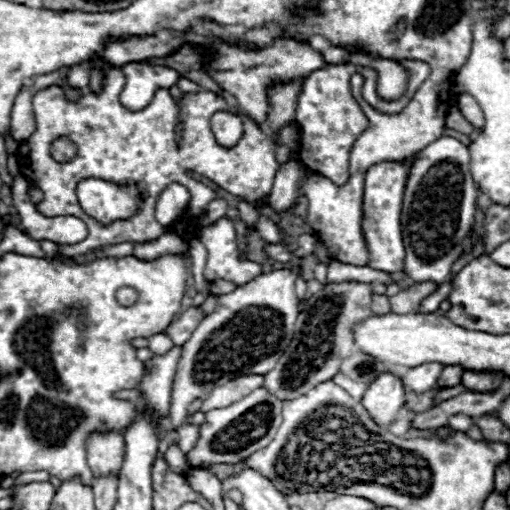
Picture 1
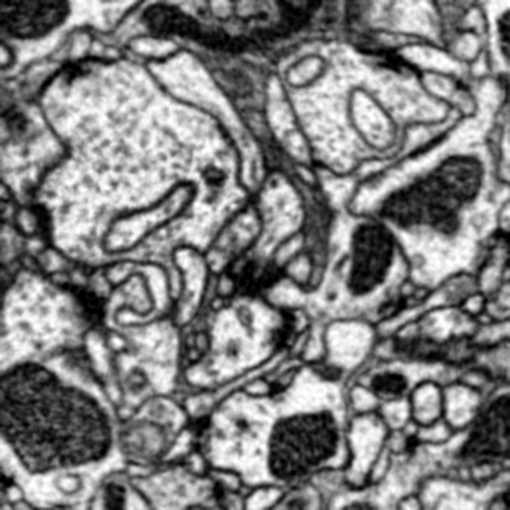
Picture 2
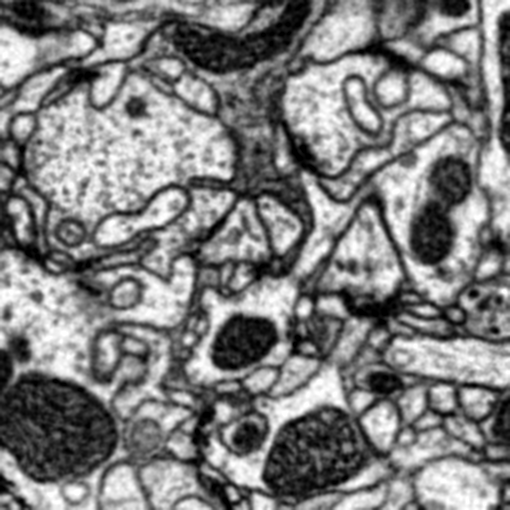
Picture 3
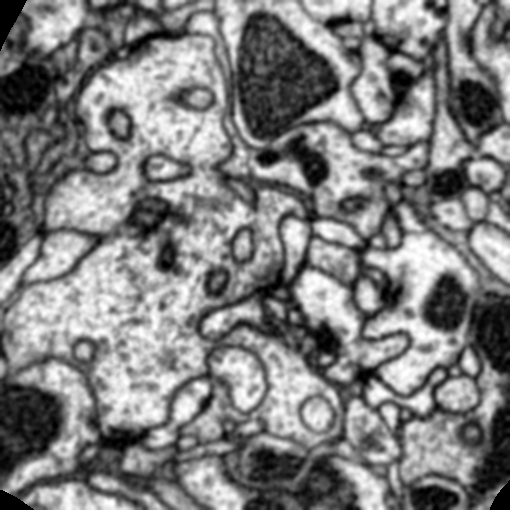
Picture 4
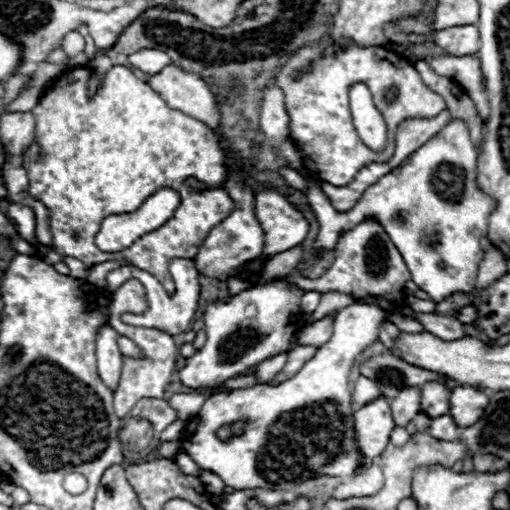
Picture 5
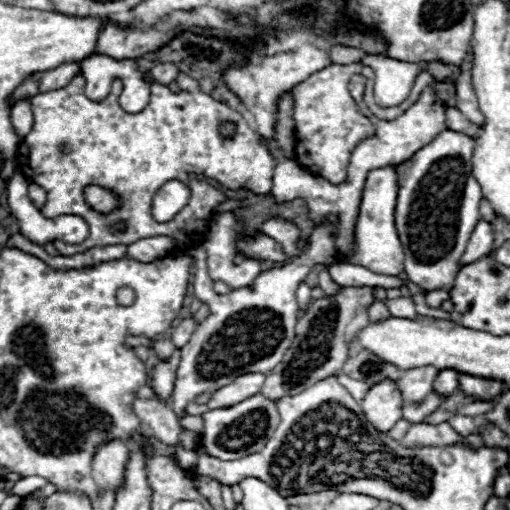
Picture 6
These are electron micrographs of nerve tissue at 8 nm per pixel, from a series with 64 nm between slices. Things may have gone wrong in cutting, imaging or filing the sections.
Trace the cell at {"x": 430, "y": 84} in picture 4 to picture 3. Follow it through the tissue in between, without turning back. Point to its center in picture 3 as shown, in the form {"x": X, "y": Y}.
{"x": 439, "y": 328}

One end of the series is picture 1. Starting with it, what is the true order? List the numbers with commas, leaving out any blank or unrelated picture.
1, 6, 3, 5, 2, 4

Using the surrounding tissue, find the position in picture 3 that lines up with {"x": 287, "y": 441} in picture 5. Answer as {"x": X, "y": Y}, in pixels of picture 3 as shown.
{"x": 293, "y": 453}

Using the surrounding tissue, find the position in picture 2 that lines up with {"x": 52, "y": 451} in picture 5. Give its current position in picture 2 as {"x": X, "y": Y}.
{"x": 44, "y": 450}

